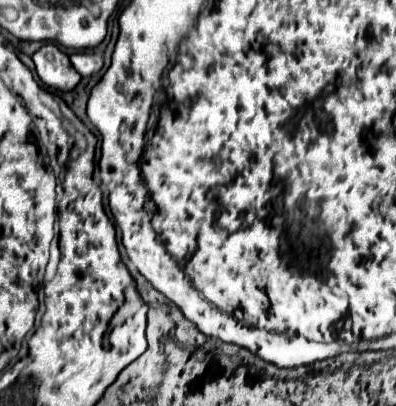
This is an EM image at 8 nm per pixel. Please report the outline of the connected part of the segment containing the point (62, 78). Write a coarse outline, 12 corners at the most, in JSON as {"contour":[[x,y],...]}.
{"contour":[[44,44],[34,56],[40,80],[68,92],[80,82],[70,58]]}

